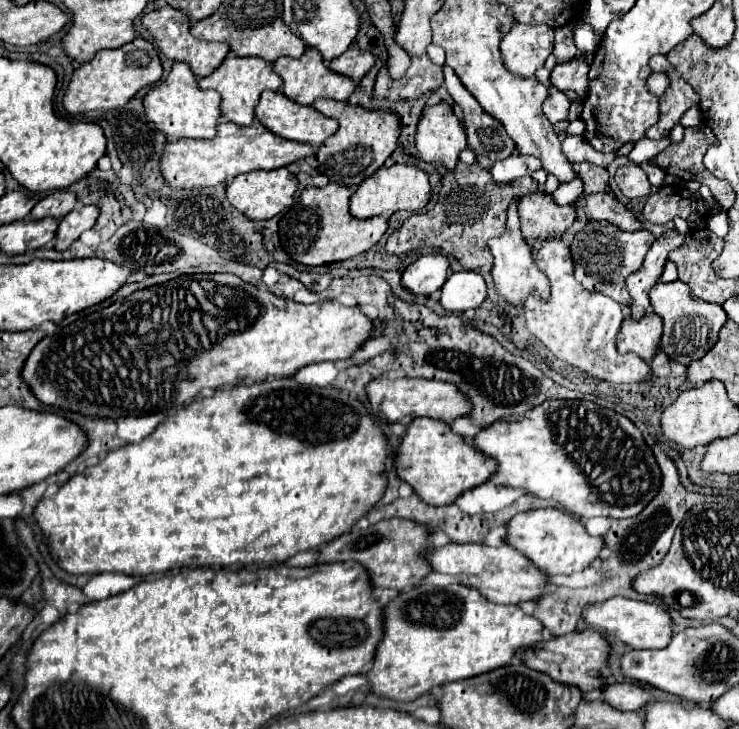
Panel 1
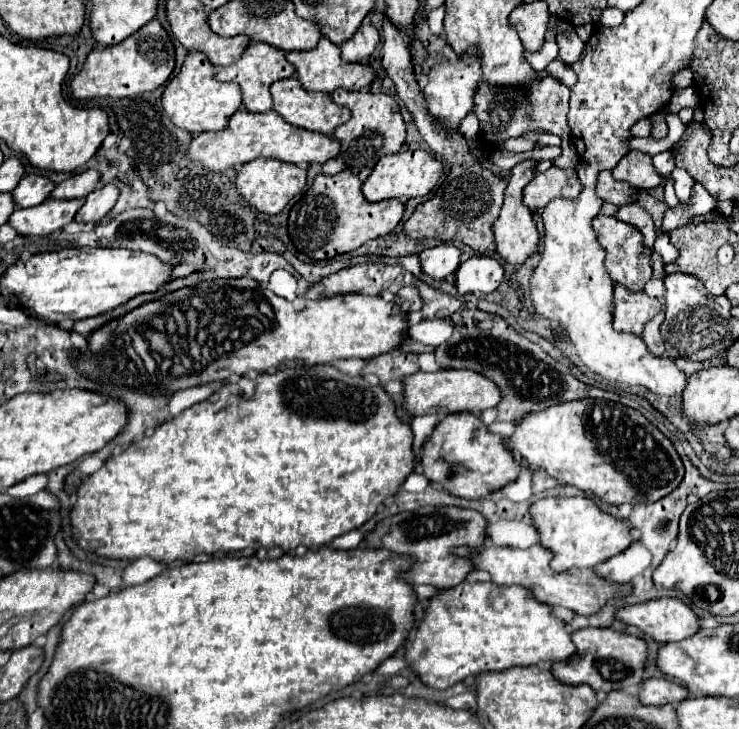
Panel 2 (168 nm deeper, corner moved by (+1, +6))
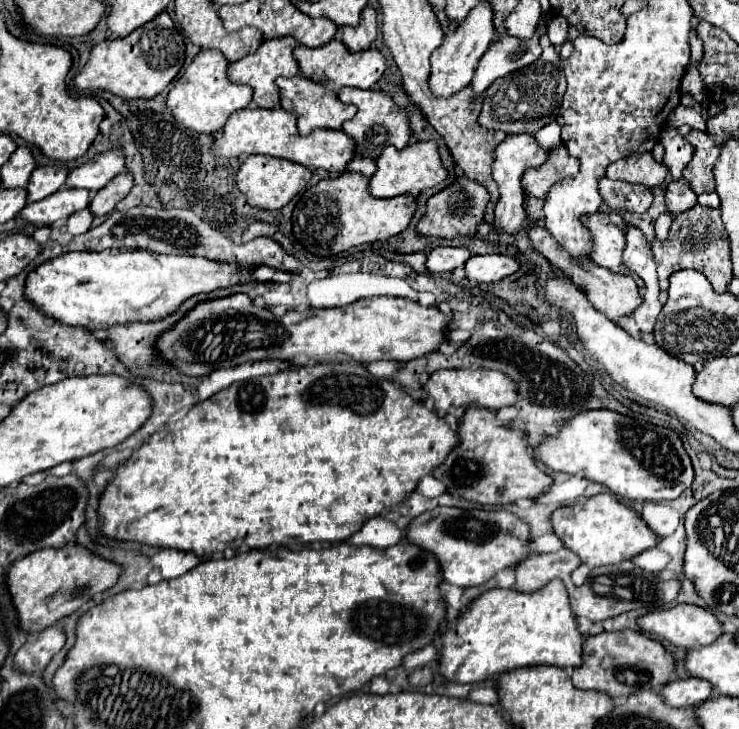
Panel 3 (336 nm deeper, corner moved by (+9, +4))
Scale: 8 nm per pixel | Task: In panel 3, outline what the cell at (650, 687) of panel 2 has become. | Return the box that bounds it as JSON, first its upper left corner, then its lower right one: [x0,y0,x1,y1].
[659,678,713,706]

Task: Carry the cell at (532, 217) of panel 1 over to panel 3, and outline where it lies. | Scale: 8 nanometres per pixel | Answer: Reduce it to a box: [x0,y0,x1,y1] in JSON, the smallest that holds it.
[521,144,579,198]

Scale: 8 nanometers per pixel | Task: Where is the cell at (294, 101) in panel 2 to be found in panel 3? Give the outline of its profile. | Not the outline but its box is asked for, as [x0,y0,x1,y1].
[277,76,355,136]

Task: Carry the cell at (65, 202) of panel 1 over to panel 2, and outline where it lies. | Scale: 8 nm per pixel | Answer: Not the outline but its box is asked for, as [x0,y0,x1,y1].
[51,170,101,200]

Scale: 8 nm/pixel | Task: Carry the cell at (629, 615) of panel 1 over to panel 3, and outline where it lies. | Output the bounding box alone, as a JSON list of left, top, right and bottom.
[637,604,721,648]

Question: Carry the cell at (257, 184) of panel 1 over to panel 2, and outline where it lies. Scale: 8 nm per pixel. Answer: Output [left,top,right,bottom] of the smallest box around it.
[237,158,307,214]

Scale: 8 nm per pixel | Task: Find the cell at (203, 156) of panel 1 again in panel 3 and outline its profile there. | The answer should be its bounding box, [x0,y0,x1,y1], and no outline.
[211,108,355,174]

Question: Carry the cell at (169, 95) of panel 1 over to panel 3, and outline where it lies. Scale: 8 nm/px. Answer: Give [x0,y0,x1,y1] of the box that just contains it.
[167,50,251,134]

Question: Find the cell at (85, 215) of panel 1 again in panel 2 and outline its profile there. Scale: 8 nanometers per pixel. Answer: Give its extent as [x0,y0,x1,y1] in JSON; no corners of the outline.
[75,184,119,222]

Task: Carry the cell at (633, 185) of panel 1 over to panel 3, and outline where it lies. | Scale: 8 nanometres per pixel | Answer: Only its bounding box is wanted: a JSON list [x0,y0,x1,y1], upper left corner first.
[607,152,667,188]

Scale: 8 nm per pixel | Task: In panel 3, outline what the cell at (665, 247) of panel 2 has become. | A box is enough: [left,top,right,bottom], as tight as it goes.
[655,214,671,240]

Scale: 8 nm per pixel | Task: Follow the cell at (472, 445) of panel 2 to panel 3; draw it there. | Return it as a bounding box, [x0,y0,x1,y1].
[433,408,551,504]

